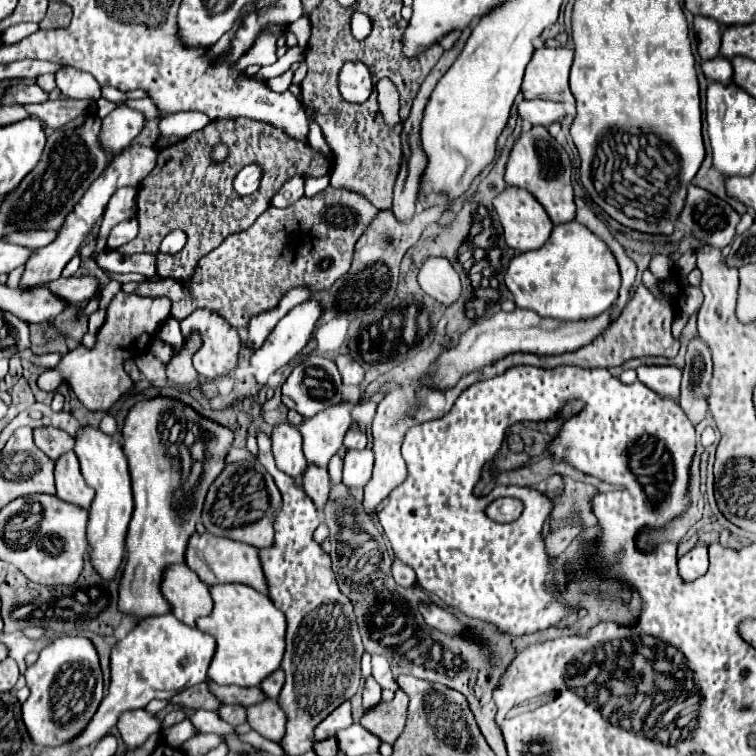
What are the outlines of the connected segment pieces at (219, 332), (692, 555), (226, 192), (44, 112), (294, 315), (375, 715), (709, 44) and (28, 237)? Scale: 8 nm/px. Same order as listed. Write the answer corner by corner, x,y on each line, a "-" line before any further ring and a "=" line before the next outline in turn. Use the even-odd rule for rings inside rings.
204,308
194,310
190,316
186,316
184,320
180,320
180,332
182,332
184,342
186,342
194,332
198,332
200,338
202,338
202,346
200,346
200,350
198,350
198,352
194,354
194,358
192,358
196,372
202,370
202,358
206,356
206,352
212,354
212,358
208,358
208,360
212,360
212,362
204,364
204,368
208,368
210,372
208,372
208,376
202,376
202,378
206,378
206,380
214,380
214,378
226,376
226,374
230,374
230,372
236,370
238,354
243,347
241,337
238,330
232,328
232,326
230,326
224,318
220,318
216,312
212,312
212,310
204,310
=
694,546
688,554
678,560
678,570
684,580
696,580
708,570
708,548
=
248,118
212,120
208,126
178,144
158,150
156,168
142,180
136,196
136,220
140,224
140,232
132,242
116,248
116,252
154,254
156,276
190,284
196,262
216,248
228,234
242,232
252,226
252,222
270,206
278,188
296,174
322,176
324,158
310,146
290,140
282,130
270,128
268,124
-
216,144
224,144
230,152
220,164
212,162
212,150
-
250,162
262,168
262,182
254,194
240,196
232,188
232,180
-
172,230
182,230
188,236
186,246
178,254
162,254
160,242
=
58,98
58,100
46,100
40,104
24,104
26,112
50,128
62,128
78,114
94,114
96,102
92,100
72,100
72,98
=
306,300
302,304
298,304
296,308
292,308
278,324
276,328
270,332
270,336
266,338
266,342
254,350
254,354
250,356
250,366
254,368
254,378
258,384
266,384
268,378
278,370
282,368
286,362
290,362
306,344
308,340
312,338
312,330
314,330
314,324
320,316
320,310
322,310
322,304
316,302
316,300
=
398,690
392,702
380,702
374,710
368,710
362,716
360,724
372,734
376,734
382,742
394,744
406,724
406,706
408,696
402,690
=
696,16
694,18
694,30
698,32
698,54
702,60
712,60
720,52
720,38
722,28
716,20
=
12,232
8,236
2,236
2,240
8,240
10,244
18,244
24,248
40,248
54,240
54,232

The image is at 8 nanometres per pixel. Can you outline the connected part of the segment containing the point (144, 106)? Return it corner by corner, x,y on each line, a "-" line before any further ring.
142,98
142,100
130,100
130,102
128,102
128,108
136,108
136,110
142,112
142,116
146,118
146,114
150,114
150,112
154,110
154,104
152,104
152,100

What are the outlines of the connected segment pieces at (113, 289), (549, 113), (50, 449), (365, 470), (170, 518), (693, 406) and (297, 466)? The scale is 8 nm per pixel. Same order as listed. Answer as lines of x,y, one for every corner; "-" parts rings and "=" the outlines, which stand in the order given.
110,280
101,290
102,298
99,300
99,308
104,309
111,302
112,298
121,290
122,283
=
522,100
518,104
518,114
524,122
532,126
550,126
566,116
566,110
560,102
548,100
=
40,426
40,428
34,428
34,444
42,452
46,452
48,458
58,460
60,454
70,452
74,448
74,438
60,428
=
348,450
344,456
344,484
348,488
364,488
372,474
372,450
=
154,396
148,400
136,402
122,426
122,440
124,440
124,454
128,458
130,466
130,478
132,478
132,492
134,492
134,512
128,526
126,536
126,566
120,578
120,590
118,590
118,610
122,614
134,616
136,620
144,620
150,616
170,614
170,604
164,598
160,584
162,576
168,566
172,564
184,564
184,548
188,548
188,536
196,532
196,522
200,520
202,504
206,498
206,492
210,484
216,480
216,476
226,466
226,454
232,448
234,432
228,426
222,426
200,412
196,412
192,406
176,400
172,408
176,408
176,416
180,418
198,418
198,426
204,428
204,438
208,442
206,460
204,460
204,474
200,480
198,490
190,496
190,512
176,512
174,502
174,490
180,486
180,462
176,458
168,458
166,450
160,440
160,416
168,412
168,404
164,404
168,396
=
696,334
688,342
686,350
686,368
682,376
682,394
680,408
688,414
692,422
700,422
706,416
706,398
708,398
708,380
712,378
712,360
710,348
=
278,424
272,430
272,452
274,452
276,466
284,474
296,480
304,476
304,468
308,468
308,462
302,452
302,436
294,426

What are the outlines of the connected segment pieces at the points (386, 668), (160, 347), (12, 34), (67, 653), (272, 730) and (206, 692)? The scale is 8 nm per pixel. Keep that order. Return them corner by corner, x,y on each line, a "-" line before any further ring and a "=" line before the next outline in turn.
372,656
372,676
386,690
398,690
398,684
390,672
390,664
384,656
=
154,338
148,350
150,350
152,356
156,356
158,360
162,360
164,364
168,364
168,362
178,354
178,350
176,350
172,344
168,344
168,342
160,340
160,338
=
34,22
21,23
8,28
3,34
2,38
6,44
14,44
19,42
26,36
36,32
39,29
39,24
=
60,636
52,640
44,650
40,652
40,658
36,664
28,666
26,670
26,684
30,688
28,700
22,704
22,720
38,746
58,746
74,738
92,718
96,712
100,700
102,700
102,670
98,662
98,652
94,644
84,636
=
266,698
262,704
248,708
248,724
268,740
280,742
286,732
286,716
278,706
278,700
=
202,682
202,684
196,684
180,694
176,694
170,702
176,702
176,704
182,704
184,708
188,710
196,710
196,708
204,708
204,710
218,710
222,704
220,700
216,700
216,696
212,696
210,688
208,688
208,682

